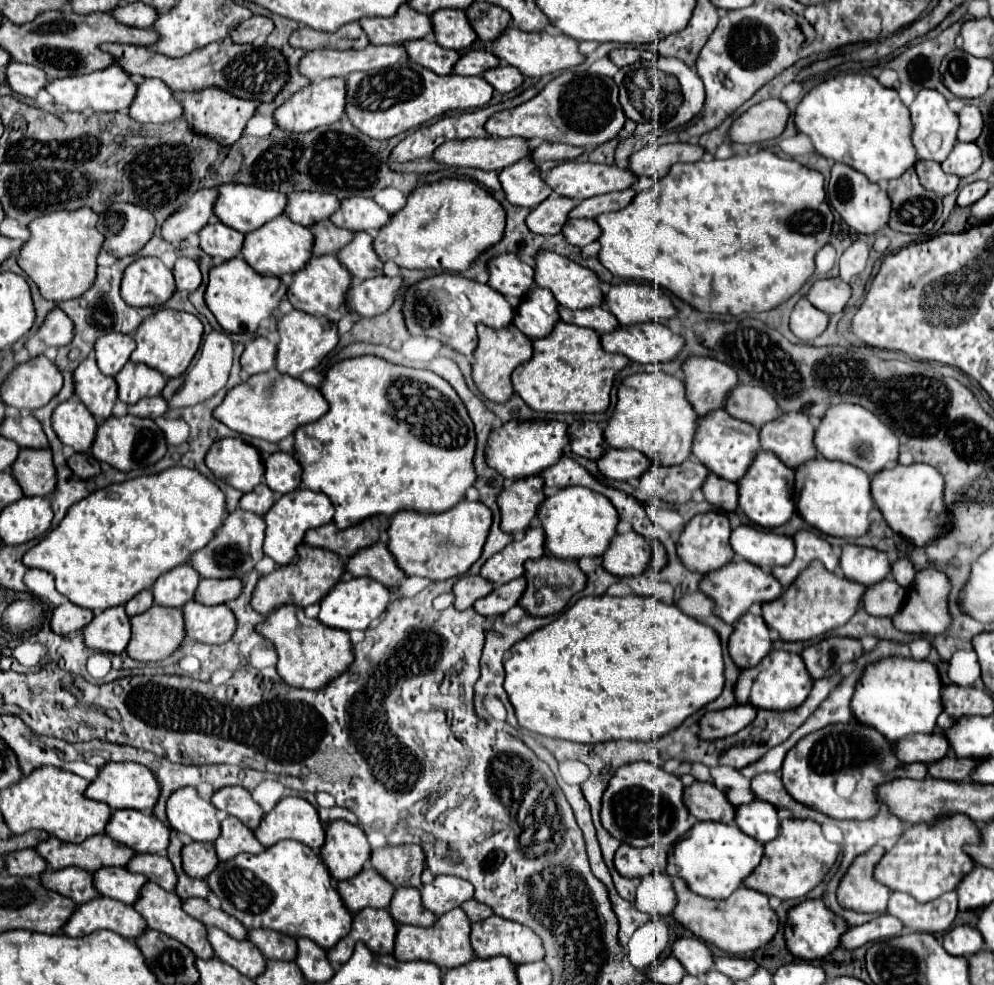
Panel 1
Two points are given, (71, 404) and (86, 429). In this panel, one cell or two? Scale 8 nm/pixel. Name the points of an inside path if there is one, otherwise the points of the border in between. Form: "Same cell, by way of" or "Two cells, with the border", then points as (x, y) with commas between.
Same cell, by way of (70, 415), (83, 421)

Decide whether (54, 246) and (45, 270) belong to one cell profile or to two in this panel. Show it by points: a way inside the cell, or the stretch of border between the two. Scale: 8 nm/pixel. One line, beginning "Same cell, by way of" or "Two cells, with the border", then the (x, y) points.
Same cell, by way of (49, 258)

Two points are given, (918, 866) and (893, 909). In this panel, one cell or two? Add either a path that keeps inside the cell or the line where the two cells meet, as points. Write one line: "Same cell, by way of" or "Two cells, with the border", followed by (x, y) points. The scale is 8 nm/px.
Two cells, with the border (893, 892), (907, 893), (922, 903), (929, 903), (934, 899), (938, 899), (944, 893), (956, 892)

